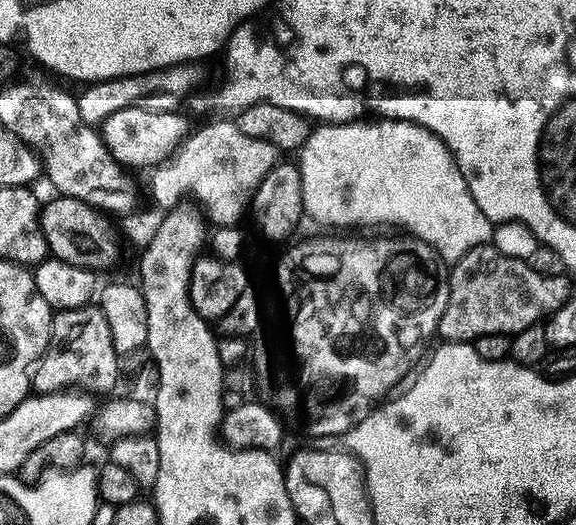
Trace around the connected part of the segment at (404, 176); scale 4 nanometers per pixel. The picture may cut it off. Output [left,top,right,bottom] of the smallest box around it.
[299,120,494,263]

